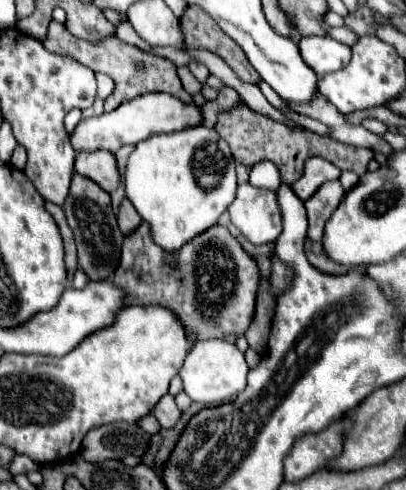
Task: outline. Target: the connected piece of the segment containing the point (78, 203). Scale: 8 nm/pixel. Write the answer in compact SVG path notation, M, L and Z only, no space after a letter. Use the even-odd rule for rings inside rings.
M72 175L64 211L78 247L78 269L82 269L90 281L112 279L120 263L122 233L116 225L116 215L110 205L110 195L104 189L100 189L94 181L82 175Z

